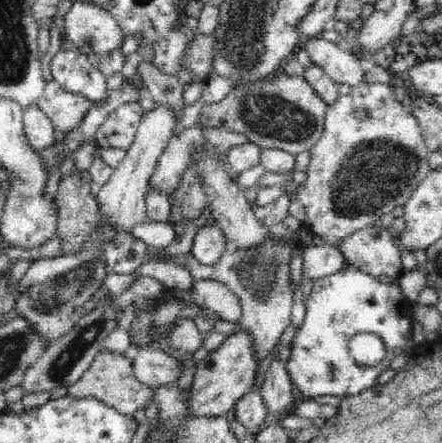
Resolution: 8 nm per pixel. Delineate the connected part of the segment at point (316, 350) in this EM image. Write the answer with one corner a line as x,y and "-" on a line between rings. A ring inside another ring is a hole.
346,263
340,272
315,280
310,296
304,299
304,303
306,307
304,322
295,330
291,341
290,358
285,362
285,367
294,386
306,396
312,398
331,394
343,398
359,395
362,391
376,386
378,375
386,368
390,368
390,361
410,348
414,322
410,307
413,302
402,294
396,280
370,276
354,265
-
362,333
377,334
386,345
386,356
376,366
360,366
350,355
348,348
350,339

